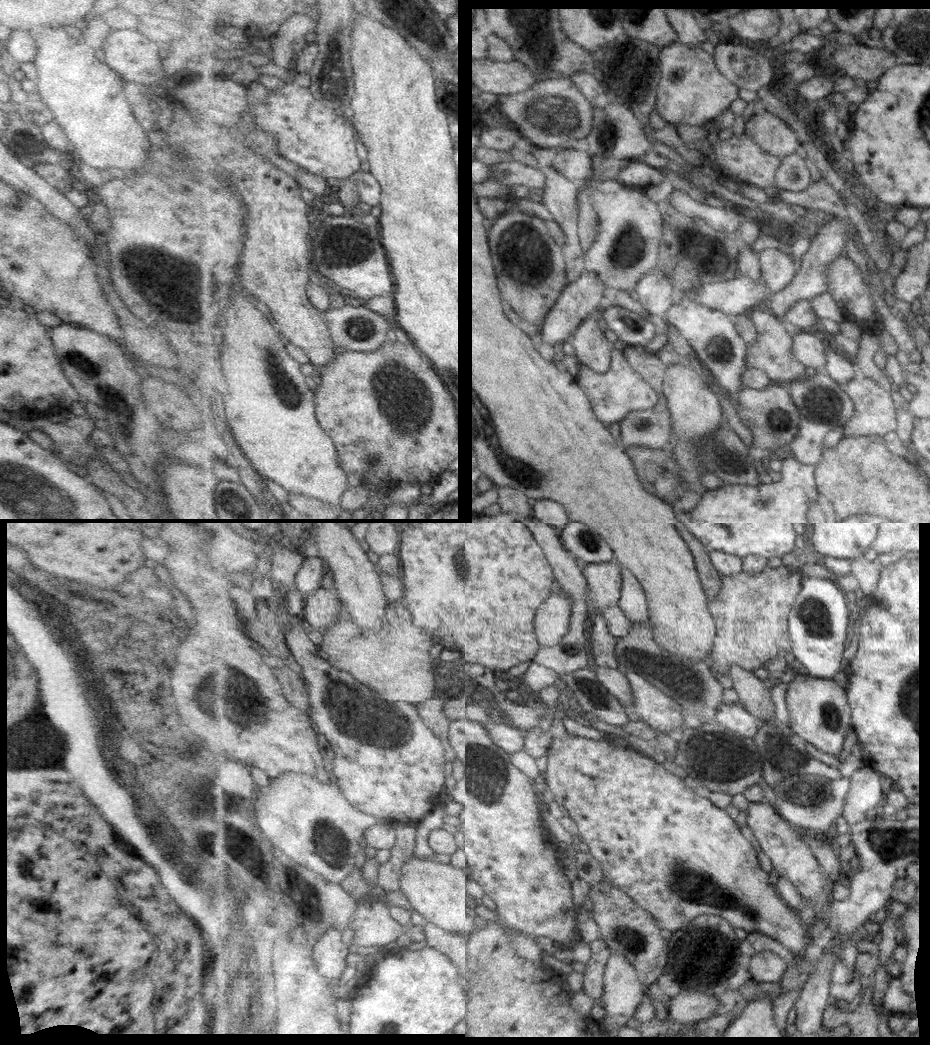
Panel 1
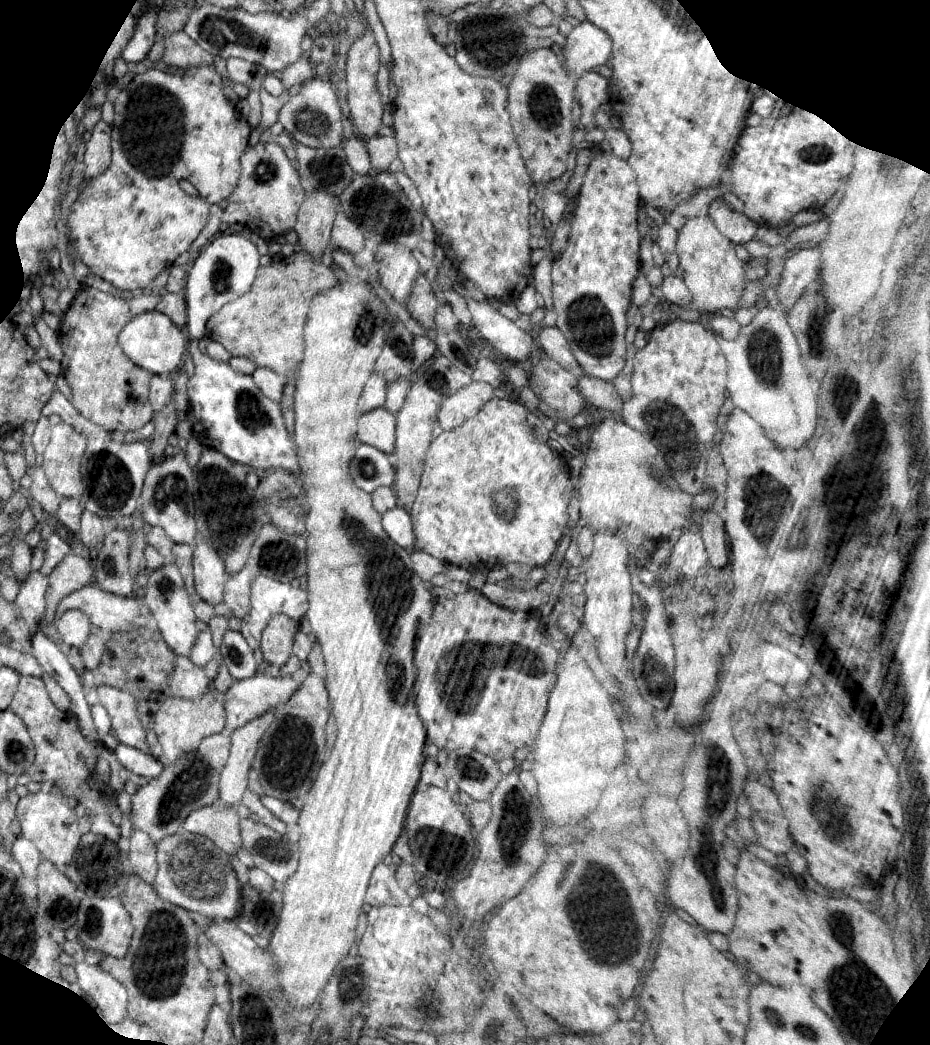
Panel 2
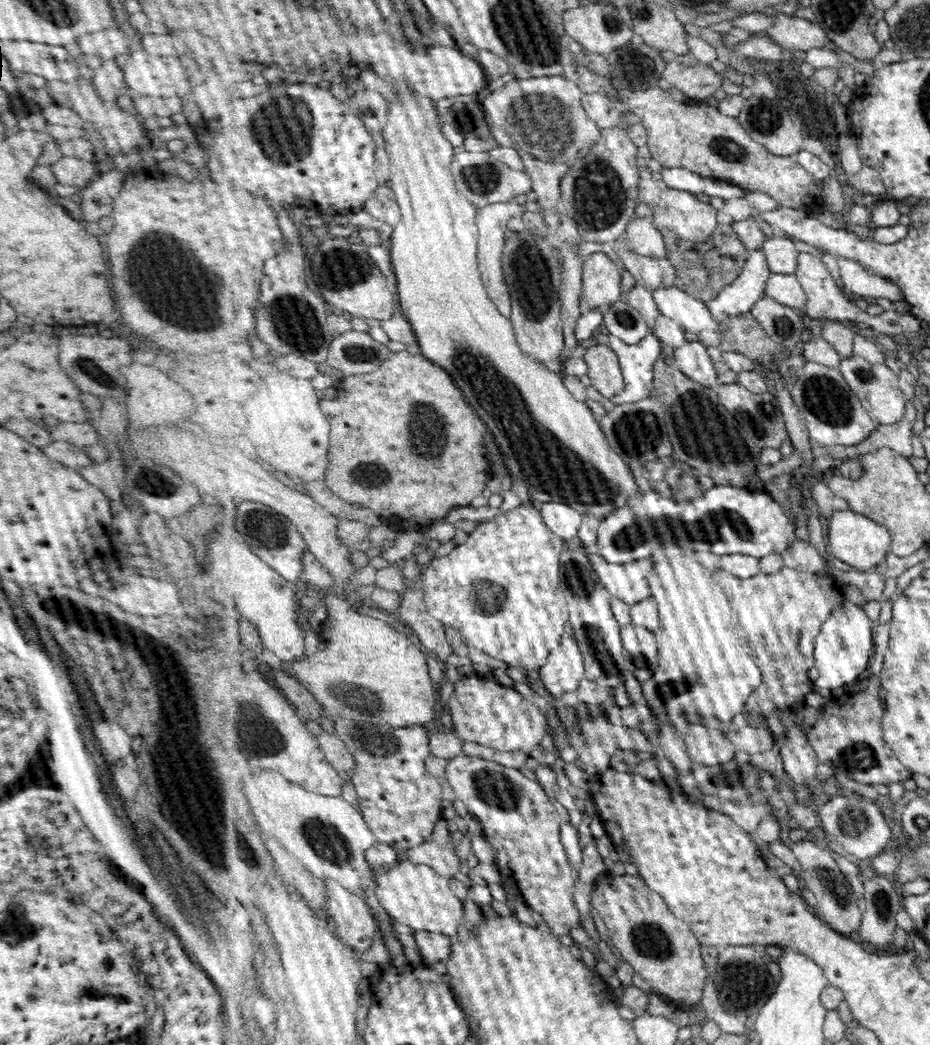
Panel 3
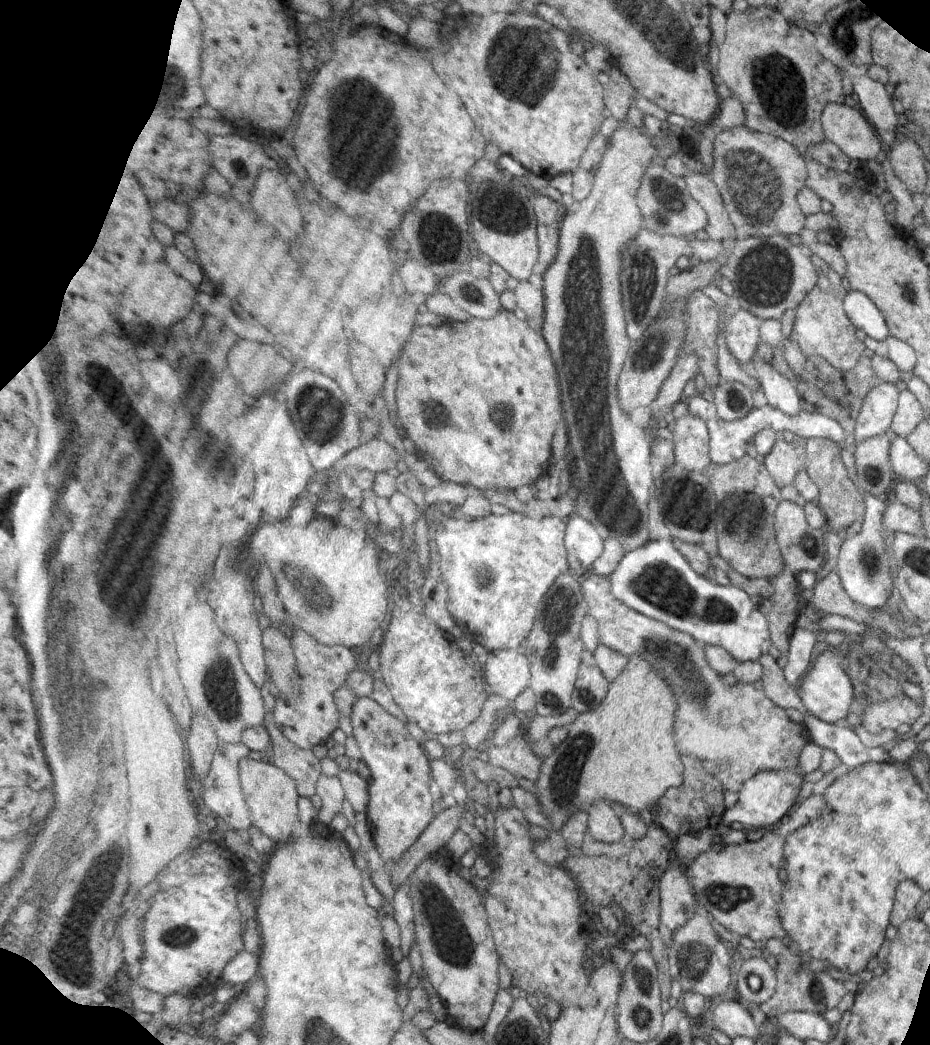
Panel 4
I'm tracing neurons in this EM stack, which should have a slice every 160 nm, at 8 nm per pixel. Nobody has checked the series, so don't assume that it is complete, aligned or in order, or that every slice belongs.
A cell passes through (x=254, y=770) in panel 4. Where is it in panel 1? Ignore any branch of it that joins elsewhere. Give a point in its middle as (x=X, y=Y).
(x=443, y=895)

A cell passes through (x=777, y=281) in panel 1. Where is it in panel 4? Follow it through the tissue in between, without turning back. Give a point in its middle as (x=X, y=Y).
(x=911, y=414)

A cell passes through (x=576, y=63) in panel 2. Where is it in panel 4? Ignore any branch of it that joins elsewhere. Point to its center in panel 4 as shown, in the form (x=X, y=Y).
(x=410, y=1044)

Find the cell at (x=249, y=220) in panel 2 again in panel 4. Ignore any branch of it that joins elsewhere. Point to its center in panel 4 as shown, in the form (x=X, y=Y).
(x=740, y=884)

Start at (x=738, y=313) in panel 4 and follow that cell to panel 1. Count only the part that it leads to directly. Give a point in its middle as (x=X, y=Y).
(x=583, y=299)

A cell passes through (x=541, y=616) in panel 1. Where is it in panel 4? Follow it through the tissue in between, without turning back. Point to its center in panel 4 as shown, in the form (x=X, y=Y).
(x=509, y=676)

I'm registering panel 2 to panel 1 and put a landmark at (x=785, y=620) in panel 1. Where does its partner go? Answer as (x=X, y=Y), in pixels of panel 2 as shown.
(x=246, y=292)

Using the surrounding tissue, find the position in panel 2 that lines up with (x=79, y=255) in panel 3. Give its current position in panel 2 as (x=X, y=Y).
(x=666, y=1003)

